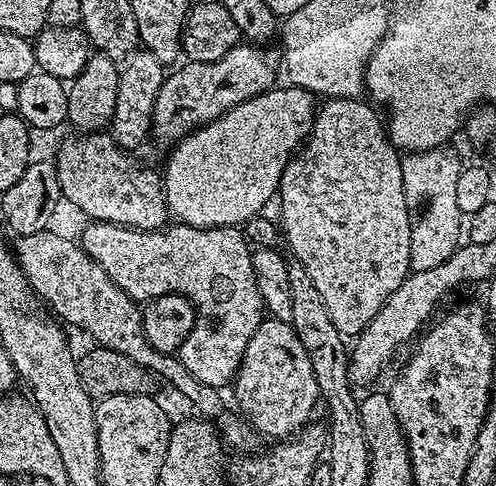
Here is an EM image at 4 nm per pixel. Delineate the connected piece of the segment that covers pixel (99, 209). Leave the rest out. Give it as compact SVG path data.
M77 133L74 134L74 139L69 139L57 151L55 162L57 164L57 172L59 173L59 185L61 186L61 198L66 204L70 203L73 207L78 207L83 214L86 215L86 220L100 221L103 223L117 223L120 227L134 227L137 231L160 231L170 222L171 210L168 200L165 199L165 184L163 175L160 170L152 171L149 167L144 167L141 163L136 163L132 159L130 152L126 148L121 147L113 140L112 134L109 133Z

